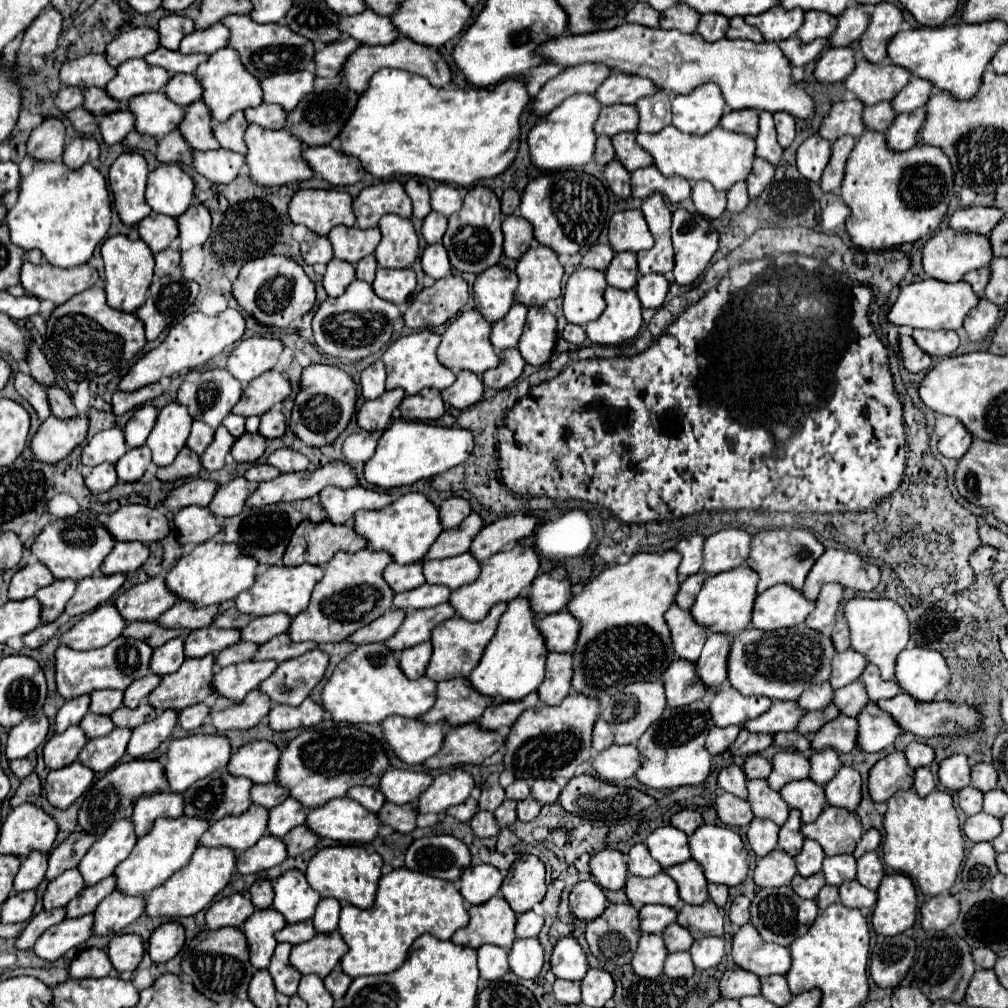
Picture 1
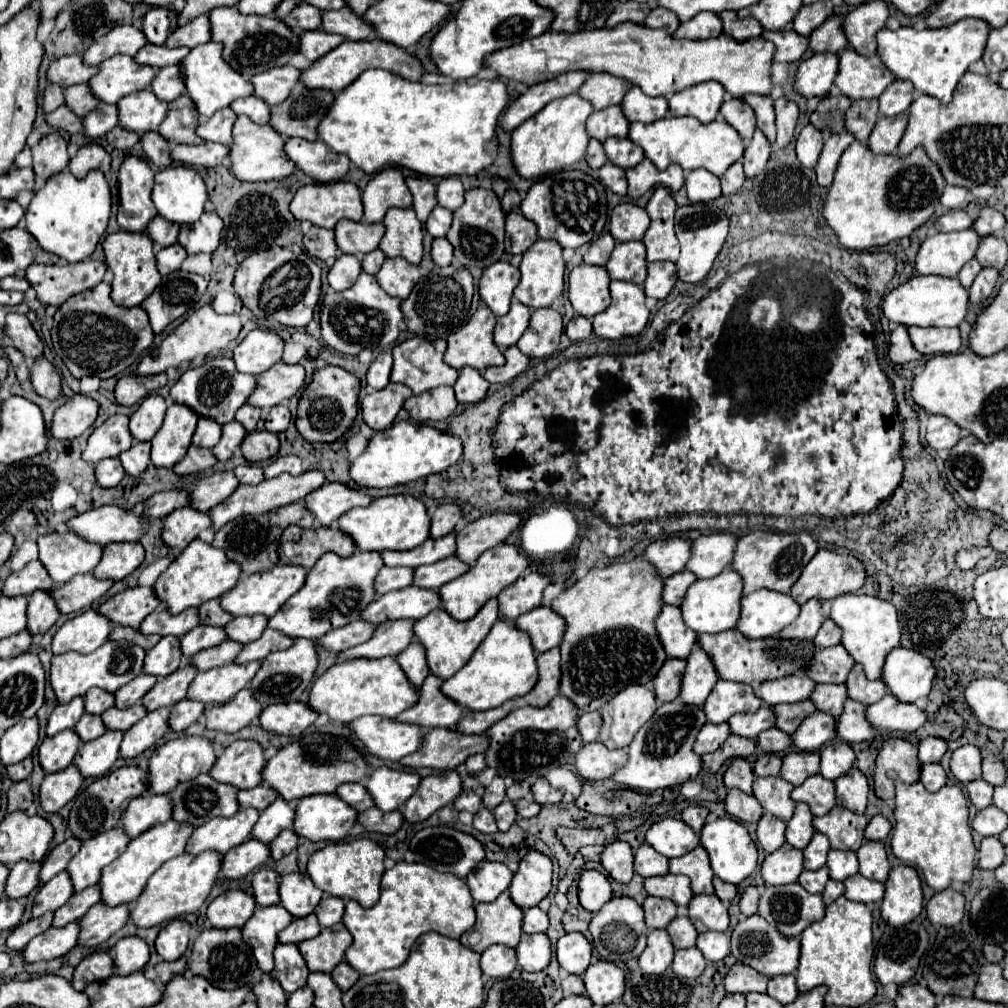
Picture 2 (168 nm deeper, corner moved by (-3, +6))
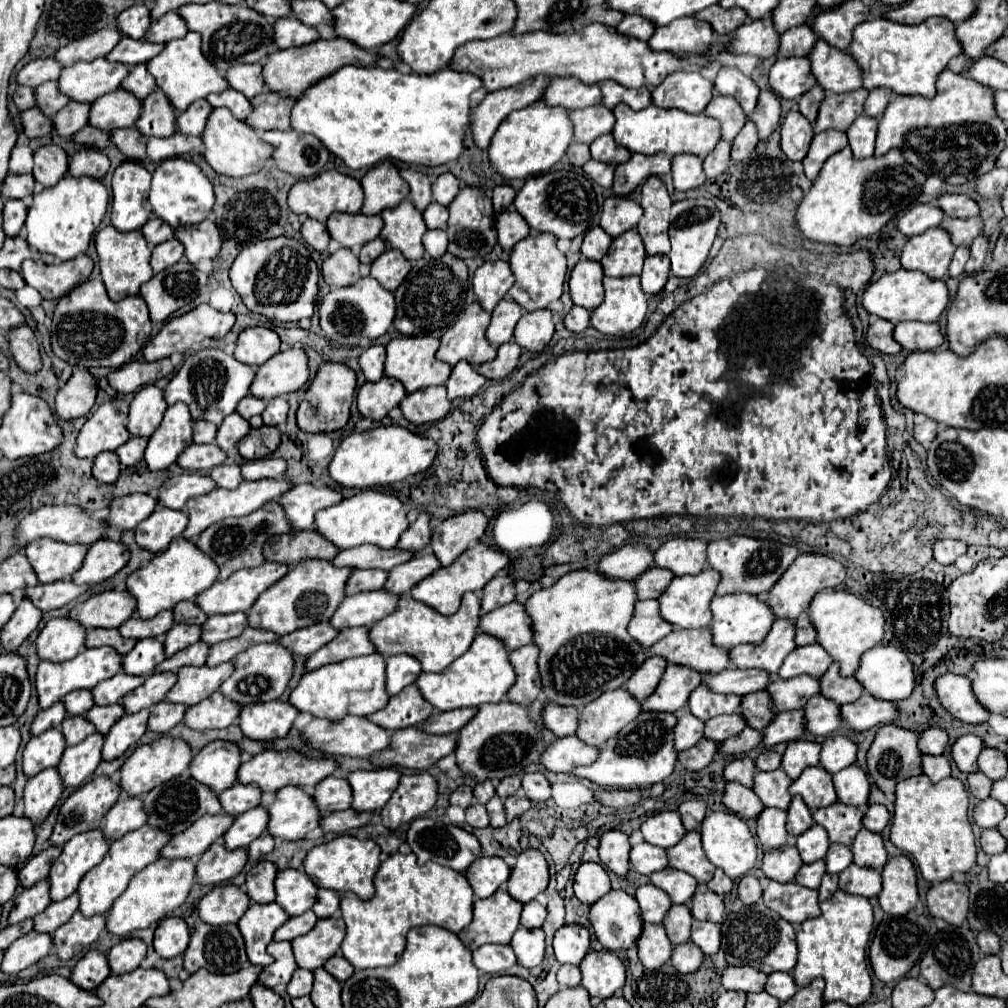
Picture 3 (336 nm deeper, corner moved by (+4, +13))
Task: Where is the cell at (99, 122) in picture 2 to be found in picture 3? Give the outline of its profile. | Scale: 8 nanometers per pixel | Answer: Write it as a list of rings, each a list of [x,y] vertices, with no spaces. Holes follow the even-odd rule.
[[[69,101],[61,111],[55,113],[53,127],[61,137],[71,139],[81,127],[87,125],[85,123],[87,117],[89,117],[89,103],[73,103],[73,101]]]

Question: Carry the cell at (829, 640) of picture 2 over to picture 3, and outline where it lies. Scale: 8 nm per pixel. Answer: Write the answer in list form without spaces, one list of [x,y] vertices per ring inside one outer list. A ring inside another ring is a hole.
[[[799,617],[795,621],[795,645],[801,647],[801,645],[811,645],[815,641],[815,631],[813,631],[813,625],[809,623],[807,617]]]

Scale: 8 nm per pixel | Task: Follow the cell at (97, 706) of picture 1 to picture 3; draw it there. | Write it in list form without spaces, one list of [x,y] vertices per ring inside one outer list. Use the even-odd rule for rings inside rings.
[[[71,691],[69,695],[65,695],[63,705],[69,715],[85,715],[89,707],[93,707],[95,703],[91,697],[91,691]]]

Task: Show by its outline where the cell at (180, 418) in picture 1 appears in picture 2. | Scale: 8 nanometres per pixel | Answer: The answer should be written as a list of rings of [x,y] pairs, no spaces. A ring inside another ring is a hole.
[[[172,404],[166,410],[164,424],[152,438],[152,464],[158,468],[172,468],[188,452],[198,414],[188,406]]]

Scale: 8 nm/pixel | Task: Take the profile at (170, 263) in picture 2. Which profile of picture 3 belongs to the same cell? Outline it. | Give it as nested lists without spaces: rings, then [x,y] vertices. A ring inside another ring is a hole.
[[[177,239],[159,243],[151,255],[151,267],[155,273],[159,273],[159,271],[179,263],[183,259],[183,255],[185,255],[185,247]]]

